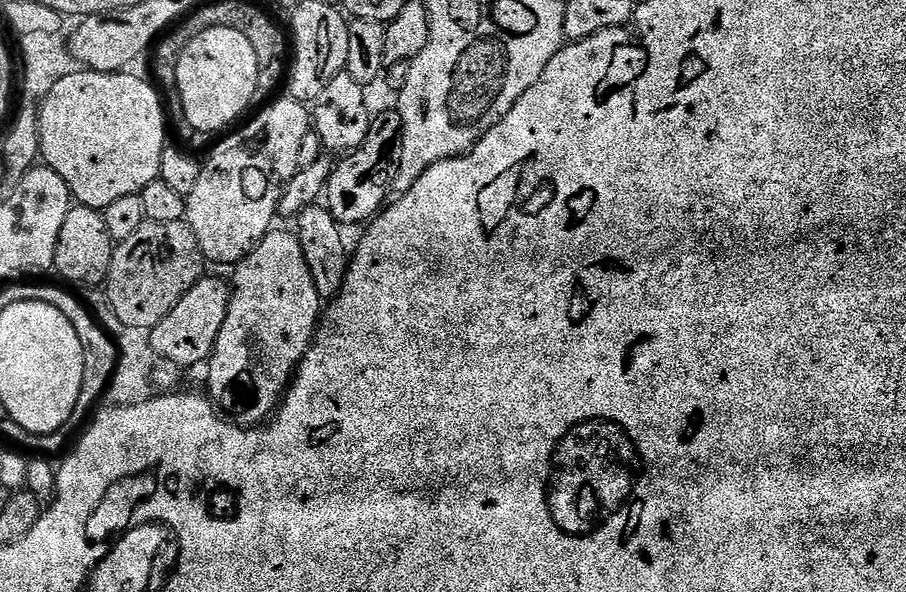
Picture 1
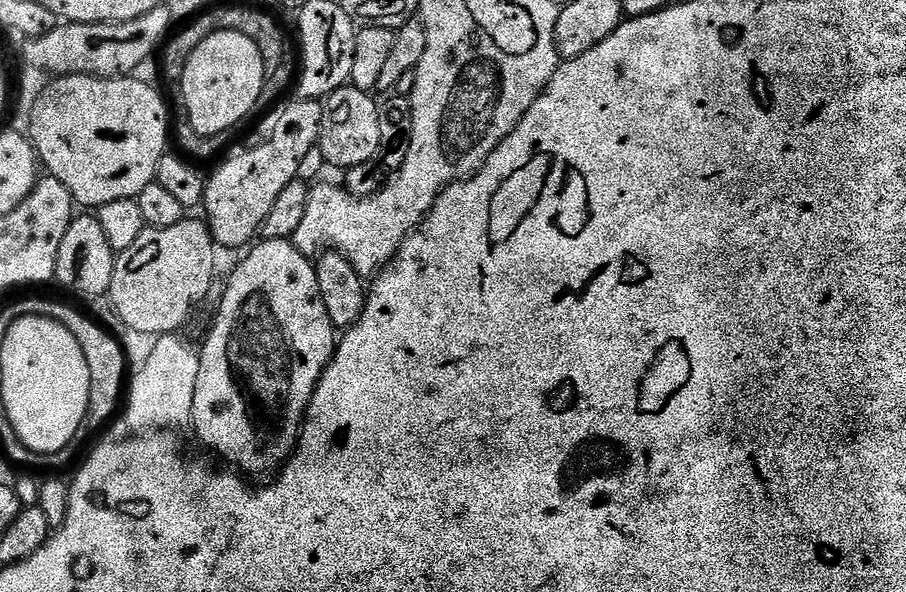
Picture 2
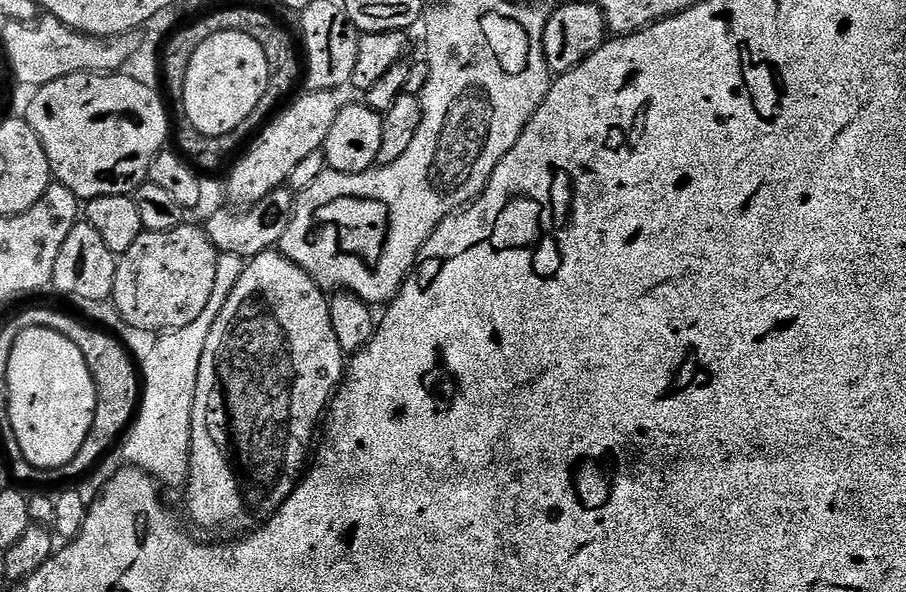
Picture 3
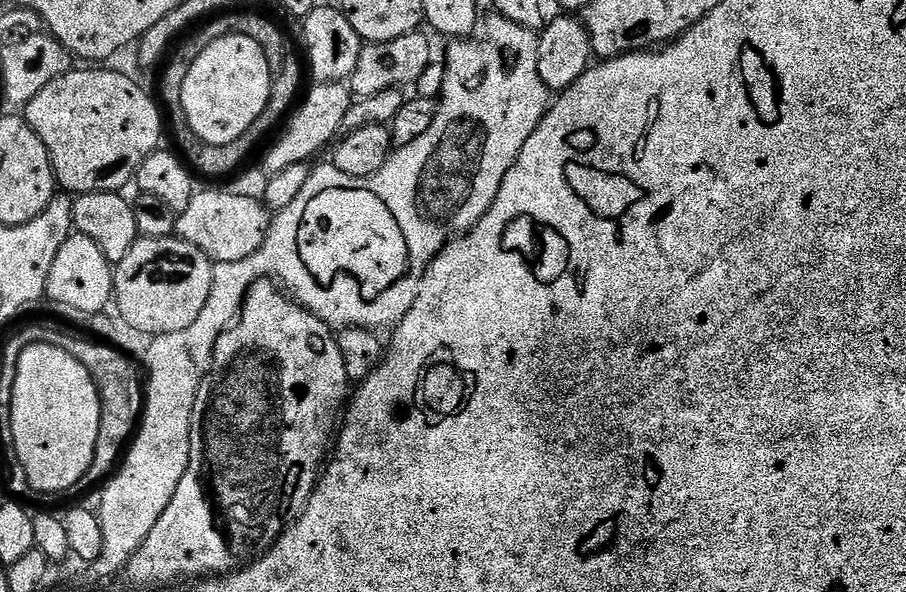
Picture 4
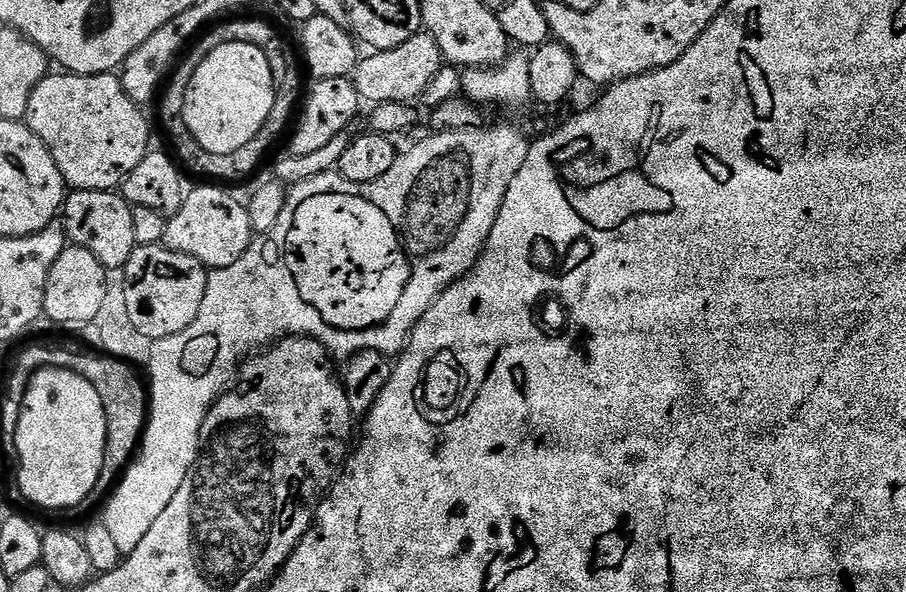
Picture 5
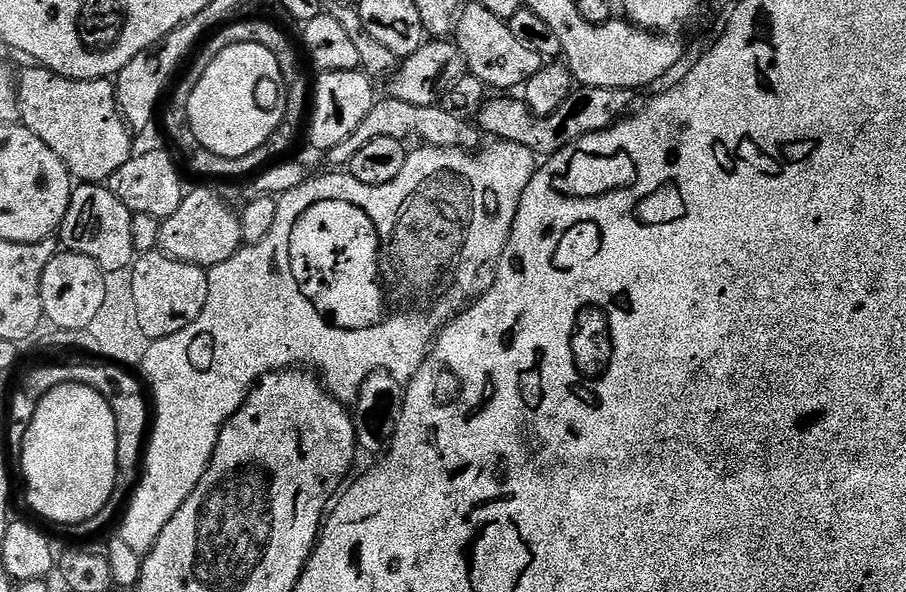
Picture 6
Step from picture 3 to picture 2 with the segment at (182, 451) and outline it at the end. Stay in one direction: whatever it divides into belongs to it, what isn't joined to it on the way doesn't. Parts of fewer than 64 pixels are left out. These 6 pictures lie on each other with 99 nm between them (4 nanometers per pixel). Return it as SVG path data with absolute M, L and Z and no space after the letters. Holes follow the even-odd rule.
M167 334L159 337L146 366L135 371L126 392L126 407L123 409L124 424L132 434L148 434L153 430L176 430L179 424L187 425L192 419L194 386L198 382L200 353L180 337Z

